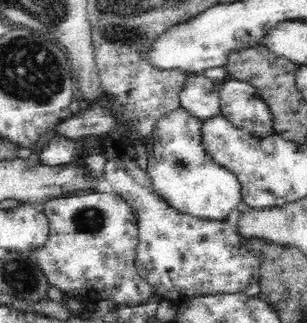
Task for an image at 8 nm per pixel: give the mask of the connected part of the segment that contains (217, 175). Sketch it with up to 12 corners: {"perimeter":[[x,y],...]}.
{"perimeter":[[163,113],[147,147],[155,190],[223,221],[241,180],[204,143],[203,116]]}

